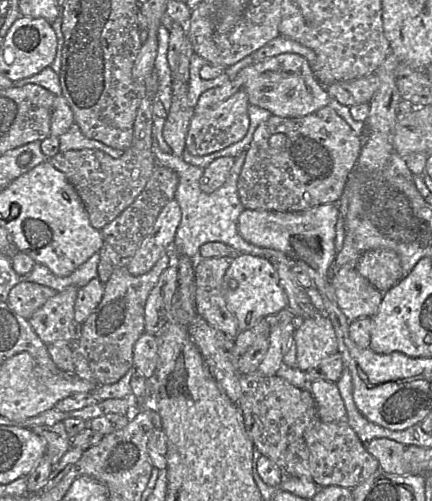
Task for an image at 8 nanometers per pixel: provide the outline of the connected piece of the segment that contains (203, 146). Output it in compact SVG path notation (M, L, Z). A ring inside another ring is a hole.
M239 89L225 101L195 114L189 125L185 150L193 156L205 156L241 140L249 129L249 106L247 93Z

